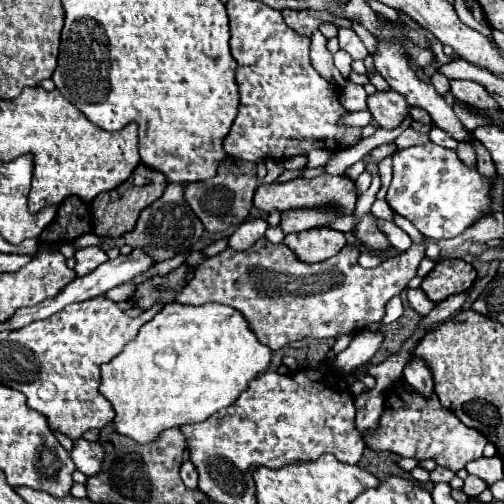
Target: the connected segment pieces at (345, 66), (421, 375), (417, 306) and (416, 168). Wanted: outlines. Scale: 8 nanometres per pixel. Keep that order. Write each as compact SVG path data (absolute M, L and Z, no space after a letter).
M337 51L335 55L335 67L343 73L343 77L349 77L349 73L351 73L351 55L349 53L345 53L345 51Z
M411 359L405 369L403 369L403 377L405 381L423 397L431 397L433 395L433 379L431 379L431 371L427 369L427 365L421 359Z
M407 289L407 299L409 299L409 305L419 315L427 315L435 307L435 303L423 293L423 289Z
M435 143L399 149L393 155L393 181L387 203L407 217L425 237L449 239L461 235L491 211L491 189L497 177L483 177L477 167L467 167L455 151Z

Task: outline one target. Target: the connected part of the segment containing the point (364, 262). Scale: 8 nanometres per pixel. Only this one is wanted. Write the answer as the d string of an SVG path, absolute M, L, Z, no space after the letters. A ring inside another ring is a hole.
M363 252L359 257L359 264L364 268L375 268L382 263L383 255L374 252Z

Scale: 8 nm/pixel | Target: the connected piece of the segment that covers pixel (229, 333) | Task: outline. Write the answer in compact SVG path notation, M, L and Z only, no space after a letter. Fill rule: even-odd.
M165 305L151 321L147 321L133 341L115 355L109 363L101 365L101 393L111 401L117 417L113 425L117 433L135 439L137 443L153 441L161 431L185 423L201 423L213 413L229 407L249 383L267 371L273 349L265 347L247 319L229 305Z

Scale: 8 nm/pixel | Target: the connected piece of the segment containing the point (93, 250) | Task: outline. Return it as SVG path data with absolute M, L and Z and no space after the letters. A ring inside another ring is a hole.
M85 247L75 253L75 259L77 259L75 273L81 277L81 275L95 271L103 261L107 261L107 255L101 247Z

